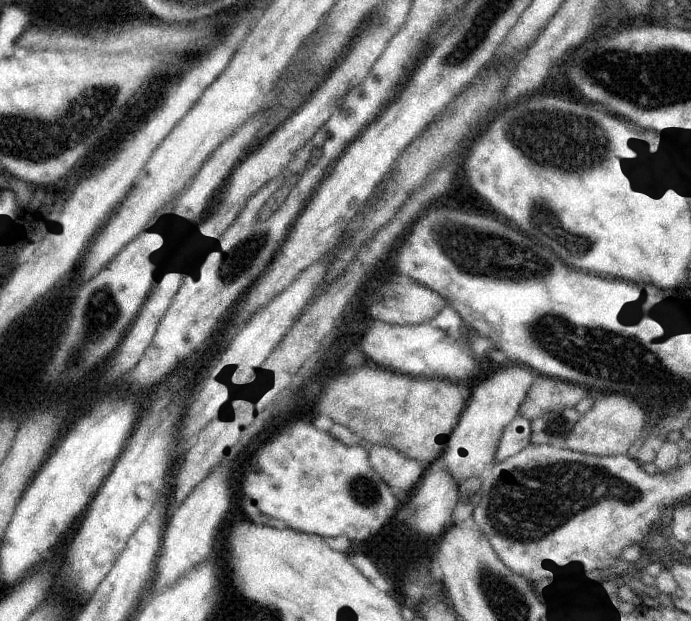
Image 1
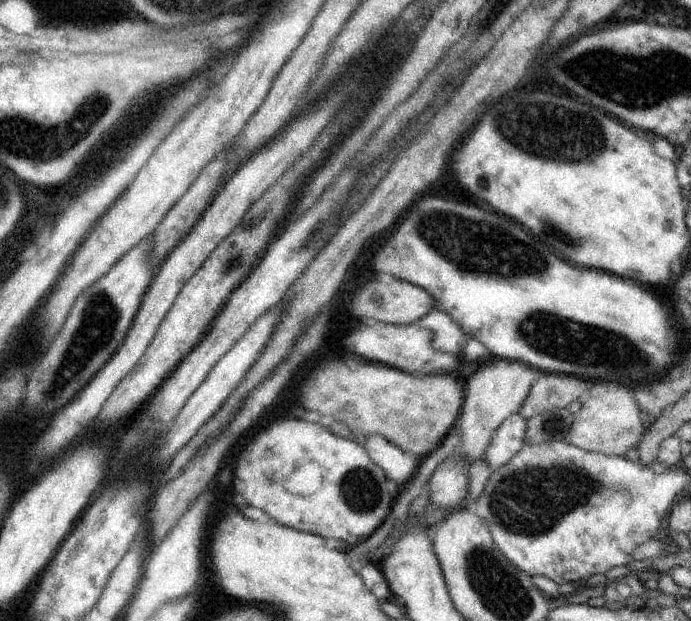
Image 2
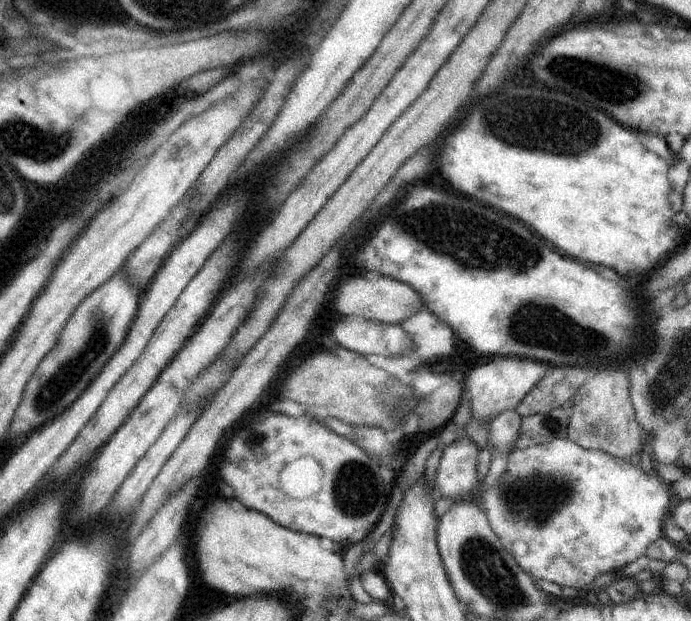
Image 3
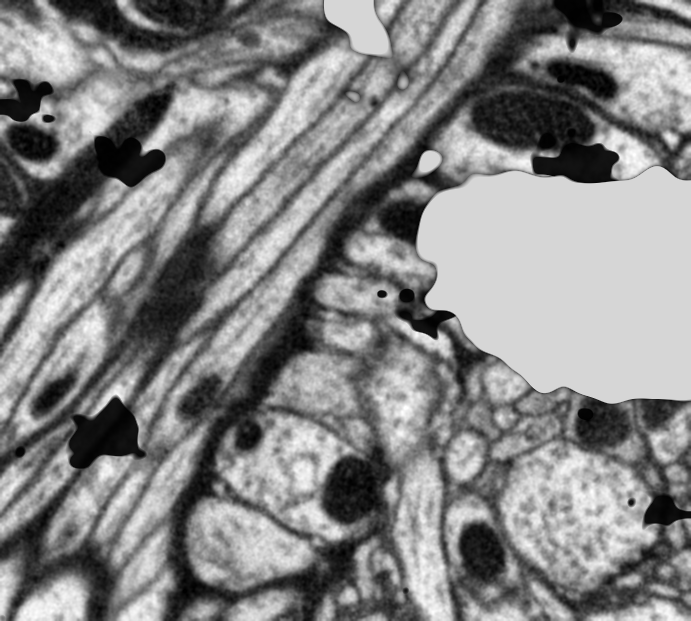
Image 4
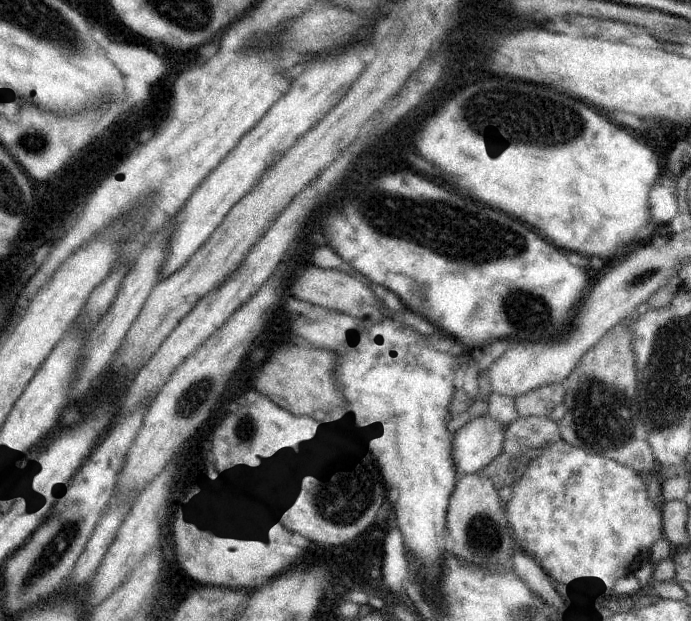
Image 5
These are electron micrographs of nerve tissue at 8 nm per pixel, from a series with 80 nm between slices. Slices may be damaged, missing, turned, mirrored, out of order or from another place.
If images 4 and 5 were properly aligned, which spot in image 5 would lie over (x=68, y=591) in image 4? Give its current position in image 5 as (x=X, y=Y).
(x=68, y=591)

